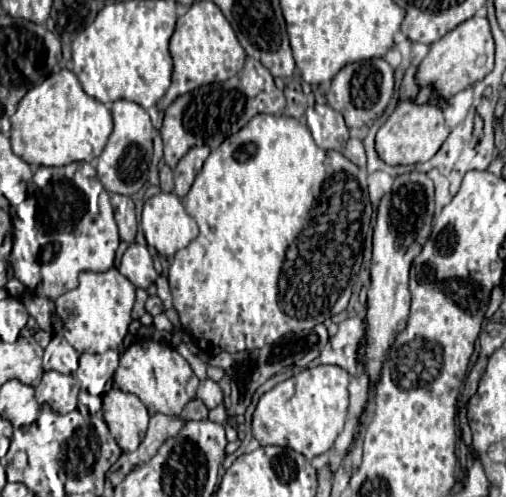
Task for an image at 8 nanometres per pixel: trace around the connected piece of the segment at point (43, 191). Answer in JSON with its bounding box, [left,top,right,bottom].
[33,161,119,301]

